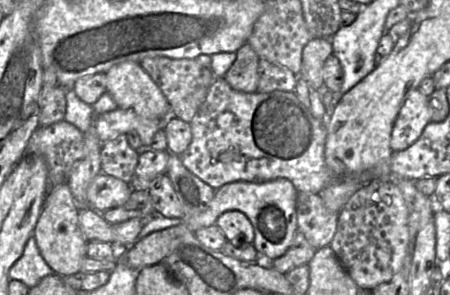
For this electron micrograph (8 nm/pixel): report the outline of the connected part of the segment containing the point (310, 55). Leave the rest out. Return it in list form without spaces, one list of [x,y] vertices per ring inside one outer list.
[[[314,38],[309,41],[302,51],[302,66],[298,77],[314,89],[324,86],[323,67],[331,55],[333,46],[329,38]]]

